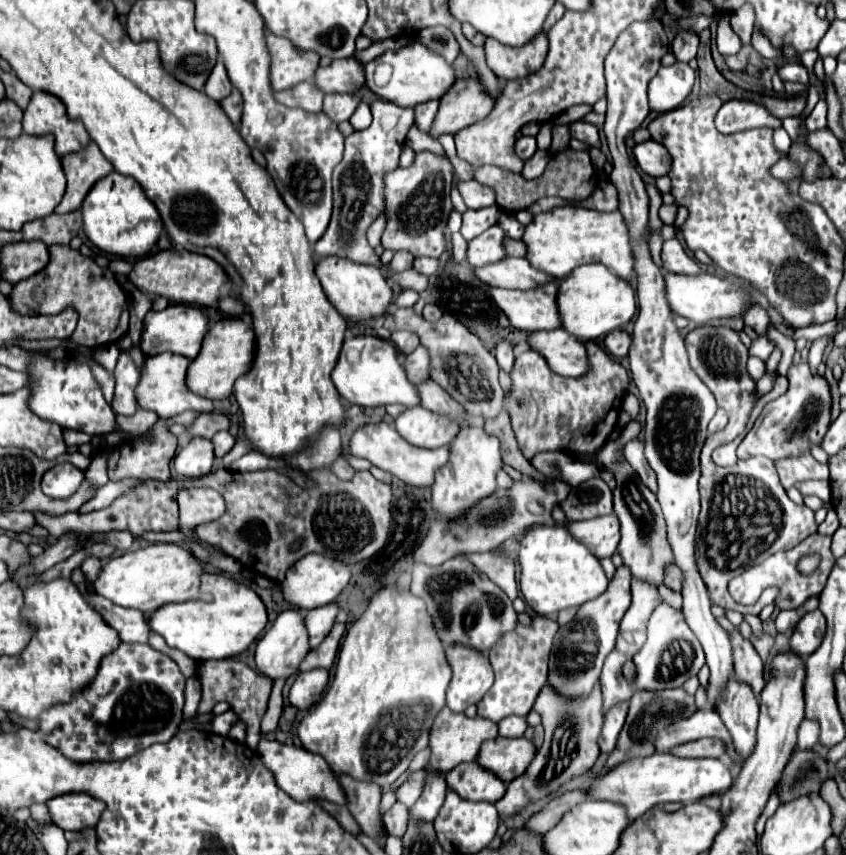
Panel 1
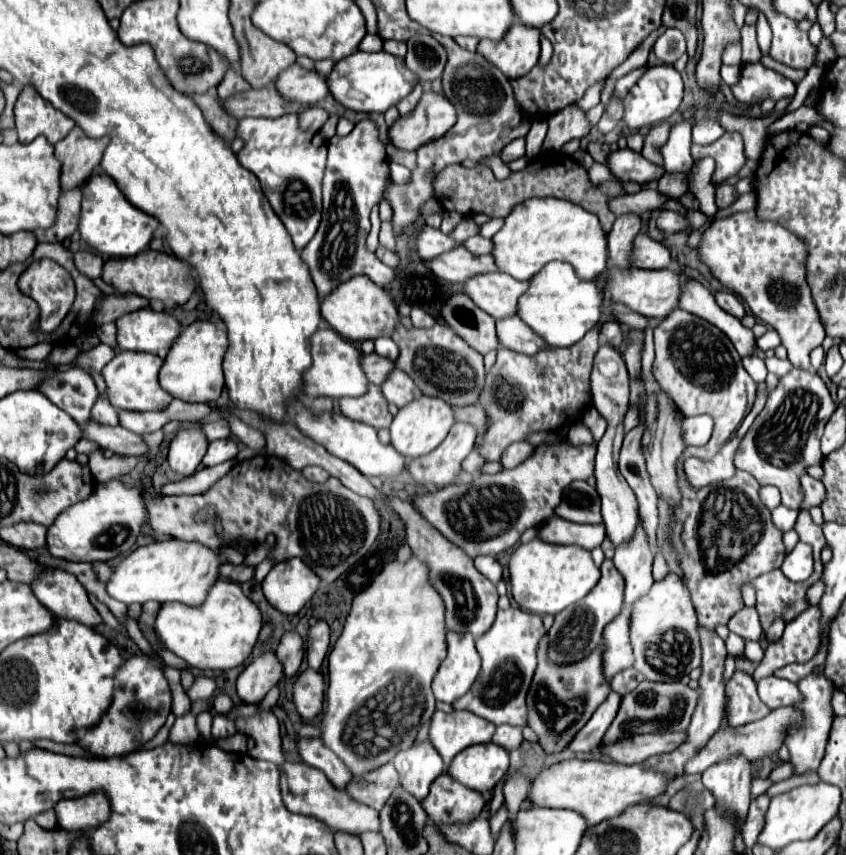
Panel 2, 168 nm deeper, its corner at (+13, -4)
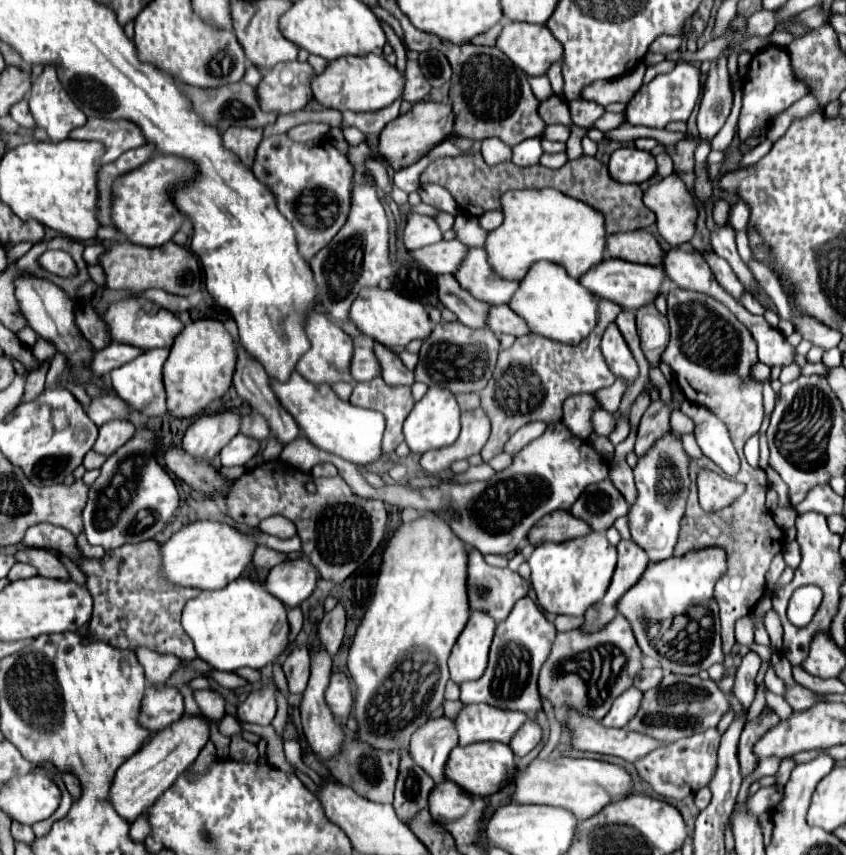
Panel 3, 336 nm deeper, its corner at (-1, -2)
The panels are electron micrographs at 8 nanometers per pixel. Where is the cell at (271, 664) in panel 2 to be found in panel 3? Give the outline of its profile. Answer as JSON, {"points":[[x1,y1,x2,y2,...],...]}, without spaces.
{"points":[[260,686,236,708,236,714,238,714,238,720,246,724,260,724,260,726,272,724,276,716,274,686]]}

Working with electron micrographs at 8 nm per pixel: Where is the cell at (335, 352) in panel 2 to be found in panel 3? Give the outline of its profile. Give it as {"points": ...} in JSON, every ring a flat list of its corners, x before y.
{"points":[[310,312,306,316,306,336,310,340,310,350,306,354,302,354,302,358,298,360,296,370,310,382,326,382,326,384,334,384,334,382,350,382,354,384,354,380,350,378,350,358,352,358,352,338,338,328,326,314,322,312]]}

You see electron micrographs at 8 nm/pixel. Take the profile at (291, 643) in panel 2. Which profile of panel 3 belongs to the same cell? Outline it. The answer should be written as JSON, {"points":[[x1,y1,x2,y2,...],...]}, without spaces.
{"points":[[294,648,282,662,282,670,288,680,290,694,302,694,310,676,310,656,308,648]]}

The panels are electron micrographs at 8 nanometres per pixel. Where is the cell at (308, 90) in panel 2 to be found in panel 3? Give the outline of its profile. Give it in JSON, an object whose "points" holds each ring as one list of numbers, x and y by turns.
{"points":[[282,62,264,74,262,84,258,84,258,104,266,112,290,114,302,110,310,100,310,82,314,78,312,66,308,62]]}

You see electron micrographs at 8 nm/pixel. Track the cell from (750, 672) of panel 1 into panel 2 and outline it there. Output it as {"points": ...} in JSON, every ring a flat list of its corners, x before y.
{"points":[[736,670,726,682,726,696,726,714,730,726,742,726,760,720,770,712,770,708,758,698,754,678,742,670]]}

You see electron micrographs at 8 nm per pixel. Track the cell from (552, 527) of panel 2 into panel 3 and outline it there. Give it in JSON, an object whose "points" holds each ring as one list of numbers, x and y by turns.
{"points":[[568,510,550,512,550,516,544,516,534,528,528,532,526,540,532,546,540,546,544,542,566,542,572,538,580,538,590,534,590,526,578,518,574,518]]}

